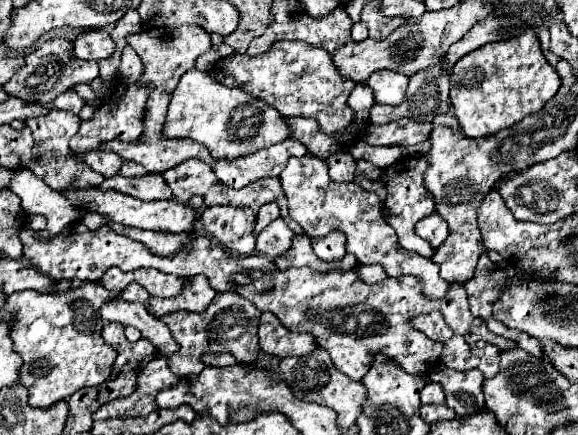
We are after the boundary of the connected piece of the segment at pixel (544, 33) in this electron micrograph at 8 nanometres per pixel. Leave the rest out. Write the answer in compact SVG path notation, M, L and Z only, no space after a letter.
M541 26L541 27L535 28L535 31L539 38L544 56L548 61L553 61L549 63L555 67L556 64L558 63L556 62L557 56L550 51L550 34L549 34L548 28L546 26Z

